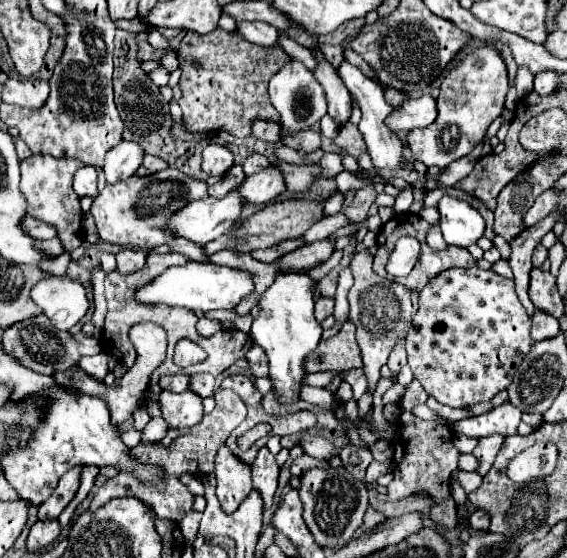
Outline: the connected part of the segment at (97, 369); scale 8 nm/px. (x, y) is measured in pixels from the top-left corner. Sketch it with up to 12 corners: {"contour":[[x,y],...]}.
{"contour":[[80,357],[78,367],[104,381],[110,357]]}

